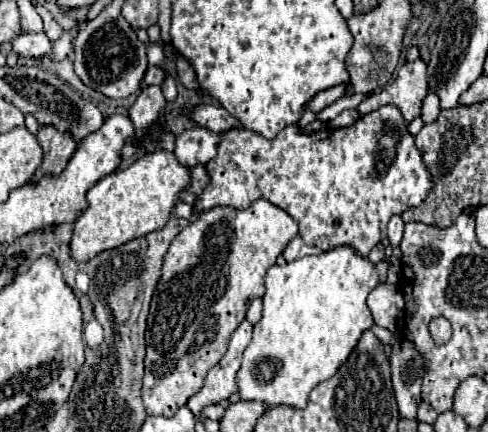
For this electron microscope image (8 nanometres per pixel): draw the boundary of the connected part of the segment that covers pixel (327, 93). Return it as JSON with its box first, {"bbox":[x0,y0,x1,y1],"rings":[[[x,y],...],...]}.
{"bbox":[305,84,349,114],"rings":[[[339,84],[339,86],[333,86],[333,88],[321,90],[321,92],[317,92],[317,96],[313,96],[313,100],[309,100],[309,104],[305,104],[305,110],[319,114],[323,108],[327,108],[335,100],[343,98],[347,92],[349,92],[349,84]]]}

